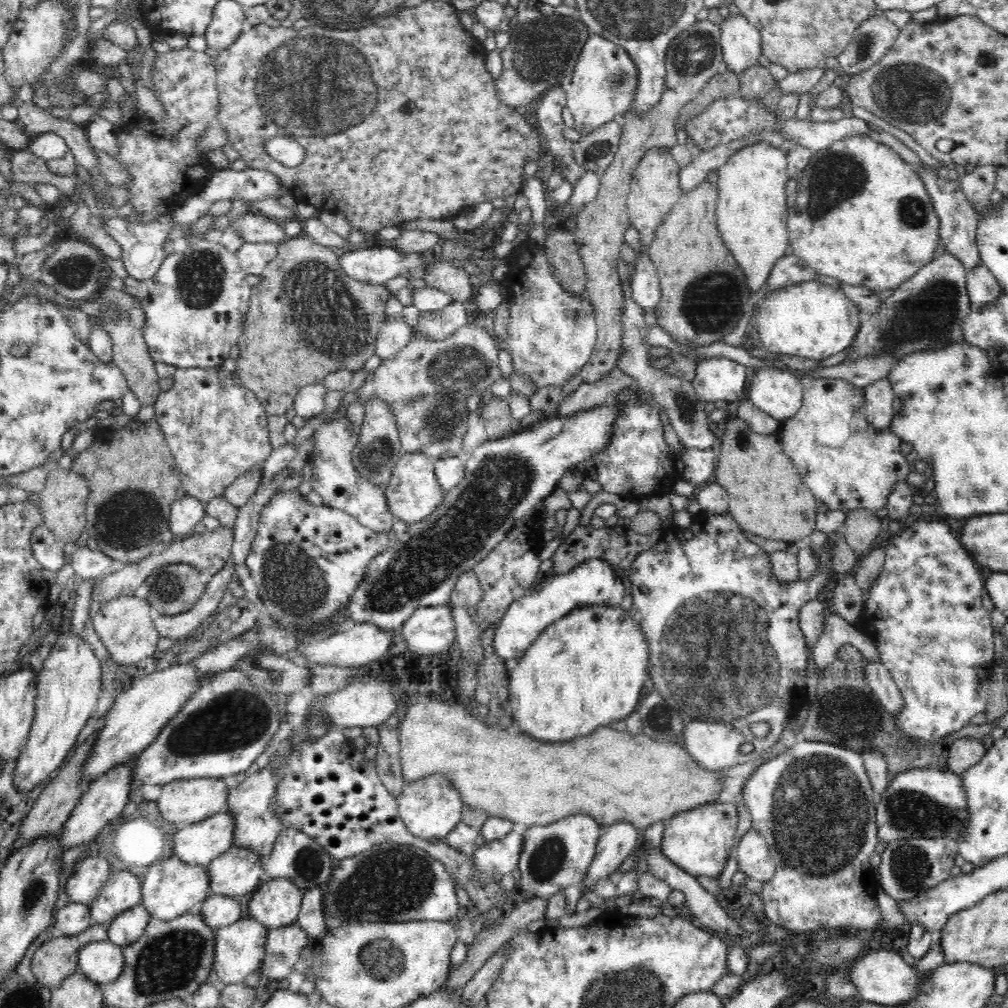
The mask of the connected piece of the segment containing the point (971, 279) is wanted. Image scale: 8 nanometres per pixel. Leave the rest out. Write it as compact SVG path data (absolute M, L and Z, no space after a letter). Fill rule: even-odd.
M983 263L967 272L966 288L972 313L983 313L1001 295L998 279Z

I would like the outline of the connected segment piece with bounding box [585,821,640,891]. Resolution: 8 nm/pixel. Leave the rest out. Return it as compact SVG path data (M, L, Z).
M618 821L603 828L596 846L594 860L588 868L587 890L604 877L614 873L638 845L640 832L630 822Z

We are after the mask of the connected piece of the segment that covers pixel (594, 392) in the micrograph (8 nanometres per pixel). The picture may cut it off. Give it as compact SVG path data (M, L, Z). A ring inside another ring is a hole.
M614 368L600 380L593 383L582 383L576 390L560 400L556 414L566 418L576 412L603 404L623 388L634 386L633 379L620 369Z

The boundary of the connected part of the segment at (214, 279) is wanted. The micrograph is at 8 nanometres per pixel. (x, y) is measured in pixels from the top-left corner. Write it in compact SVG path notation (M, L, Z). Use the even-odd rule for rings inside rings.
M194 239L189 244L188 248L180 254L175 254L173 252L168 252L165 260L162 262L160 269L154 278L150 280L136 280L134 278L127 277L124 281L124 291L130 296L133 296L141 304L142 310L144 310L144 316L146 317L146 326L142 329L143 338L146 341L147 347L149 348L151 358L155 362L163 362L169 365L174 365L179 368L212 368L220 367L221 364L230 356L230 348L236 345L239 338L243 334L245 329L247 312L250 306L250 297L253 291L253 287L250 287L246 282L246 277L249 274L242 271L241 265L239 264L237 254L229 252L222 244L216 242L209 242L207 239Z

